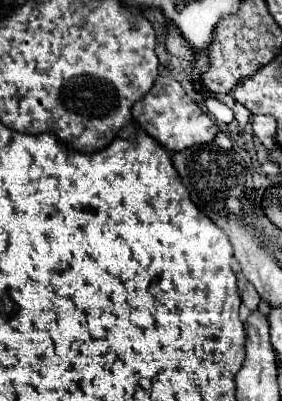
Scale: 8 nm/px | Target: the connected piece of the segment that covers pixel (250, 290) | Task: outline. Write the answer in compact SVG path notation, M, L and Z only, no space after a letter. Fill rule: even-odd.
M247 283L247 285L243 287L243 291L241 291L241 299L243 299L243 305L249 307L251 311L255 311L257 305L259 305L259 301L261 301L259 293L255 291L255 287L253 287L251 283Z

